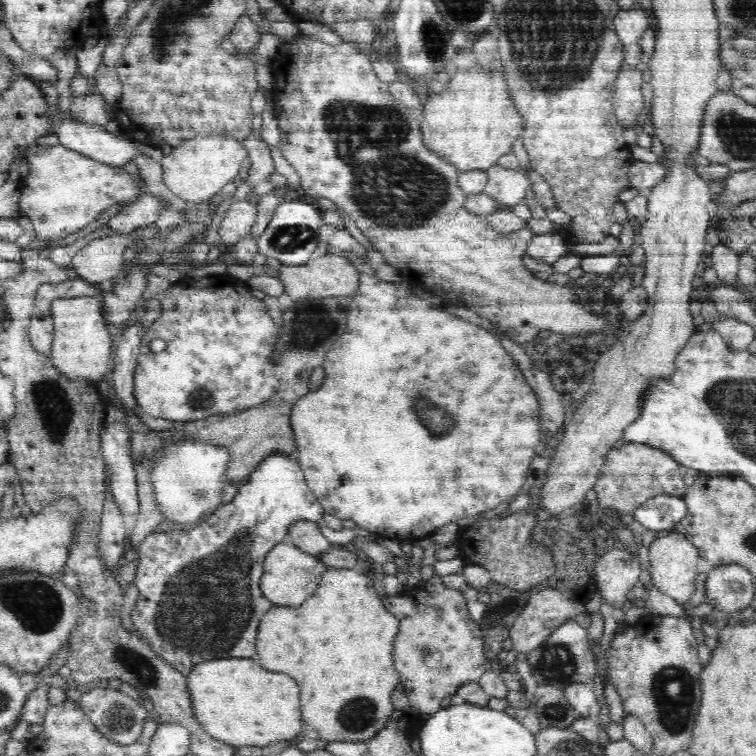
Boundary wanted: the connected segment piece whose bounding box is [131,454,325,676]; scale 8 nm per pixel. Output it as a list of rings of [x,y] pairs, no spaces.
[[[272,454],[264,459],[252,474],[245,485],[241,485],[239,491],[232,498],[232,501],[220,506],[216,512],[213,512],[202,524],[194,526],[192,529],[172,528],[164,530],[154,530],[142,542],[140,542],[136,552],[139,555],[138,570],[136,570],[132,584],[139,590],[139,596],[135,603],[135,607],[131,612],[131,618],[134,622],[134,630],[138,635],[142,635],[143,642],[150,643],[150,650],[158,655],[158,658],[164,659],[168,665],[174,667],[174,670],[188,675],[194,666],[204,661],[227,659],[227,658],[256,658],[257,654],[257,630],[261,625],[266,612],[273,607],[273,604],[263,596],[261,591],[261,578],[263,575],[263,560],[274,545],[280,544],[286,539],[288,530],[294,522],[298,520],[309,520],[320,525],[322,516],[324,516],[324,508],[318,502],[314,493],[308,489],[305,477],[303,476],[299,464],[295,456]]]

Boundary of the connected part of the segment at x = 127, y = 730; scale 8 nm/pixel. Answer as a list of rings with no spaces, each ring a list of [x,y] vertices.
[[[96,687],[84,693],[79,699],[86,716],[94,723],[94,726],[108,740],[112,740],[122,746],[128,746],[140,738],[143,724],[148,719],[148,708],[140,705],[137,700],[121,693],[118,689],[110,687]]]

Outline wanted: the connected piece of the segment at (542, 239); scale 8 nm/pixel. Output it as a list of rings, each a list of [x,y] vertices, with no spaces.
[[[552,231],[542,235],[534,235],[527,246],[525,252],[533,260],[544,262],[544,264],[554,264],[558,258],[568,253],[568,243],[559,231]]]

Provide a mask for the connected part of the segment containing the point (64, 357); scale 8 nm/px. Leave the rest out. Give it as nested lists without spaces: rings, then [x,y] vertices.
[[[92,296],[57,298],[51,302],[49,315],[53,320],[54,338],[50,358],[53,366],[67,379],[98,381],[104,378],[110,360],[112,340],[108,328],[102,322],[102,302]]]

